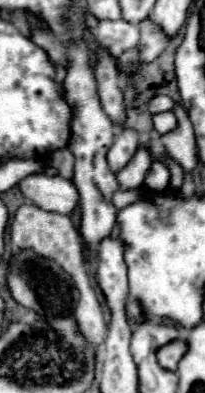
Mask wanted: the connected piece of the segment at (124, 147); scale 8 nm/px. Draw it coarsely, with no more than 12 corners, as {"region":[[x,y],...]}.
{"region":[[125,128],[107,152],[111,172],[135,156],[139,134]]}

